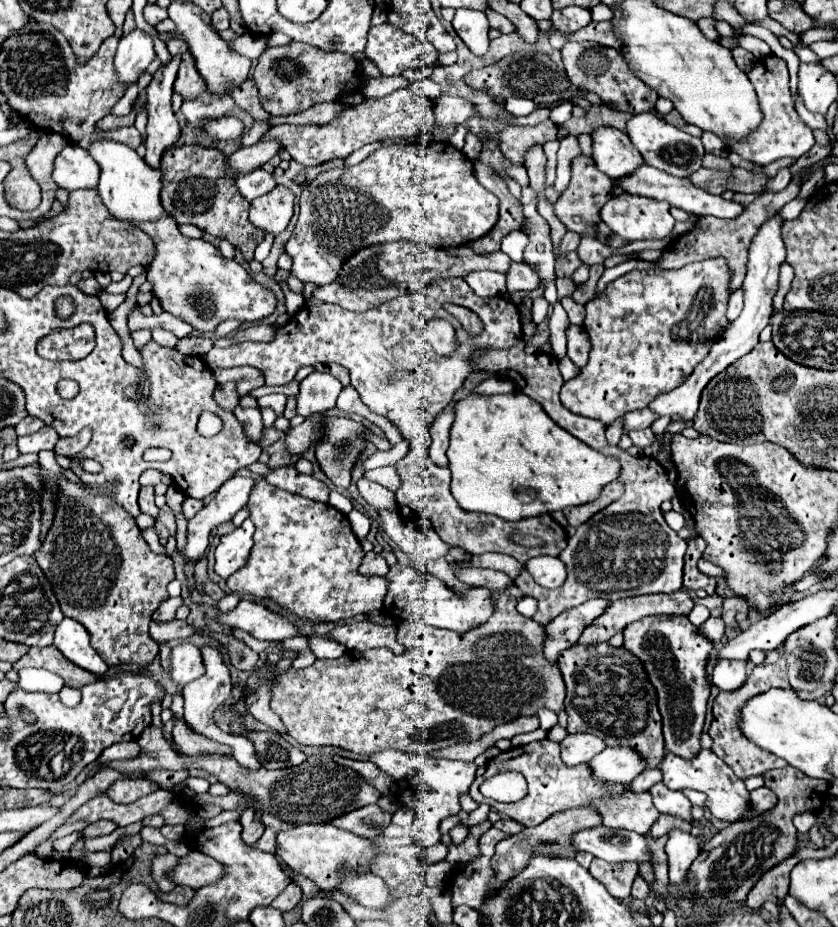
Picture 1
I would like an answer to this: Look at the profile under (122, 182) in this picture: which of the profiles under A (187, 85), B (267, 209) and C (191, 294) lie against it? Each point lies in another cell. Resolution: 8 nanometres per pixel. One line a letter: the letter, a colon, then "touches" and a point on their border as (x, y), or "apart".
A: apart
B: apart
C: touches (148, 220)

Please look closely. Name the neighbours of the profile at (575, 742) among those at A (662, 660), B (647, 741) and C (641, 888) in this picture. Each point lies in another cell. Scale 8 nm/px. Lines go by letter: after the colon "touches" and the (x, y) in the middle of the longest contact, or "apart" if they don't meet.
A: apart
B: touches (592, 734)
C: apart

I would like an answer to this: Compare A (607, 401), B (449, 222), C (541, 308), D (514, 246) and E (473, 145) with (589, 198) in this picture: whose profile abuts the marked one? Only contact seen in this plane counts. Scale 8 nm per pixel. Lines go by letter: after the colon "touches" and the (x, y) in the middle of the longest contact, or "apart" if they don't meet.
A: apart
B: apart
C: apart
D: apart
E: apart

